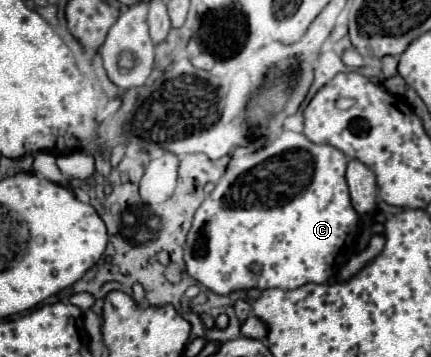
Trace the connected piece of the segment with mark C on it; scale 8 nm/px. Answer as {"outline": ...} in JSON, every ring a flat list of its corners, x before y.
{"outline":[[283,132,279,138,269,142,265,148,259,148,259,152,247,152,245,156,235,158,231,162,231,166,227,168,227,172,223,174,223,178,219,180,219,184,215,186,215,190,205,198,205,202,195,212,193,226,187,234,185,256,183,256,187,274,191,278,195,278,197,282,201,282,203,286,207,286,211,292,221,294,221,296,237,292,237,290,251,290,251,288,293,290,293,288,299,288,303,284,309,284,309,282,313,282,313,284,327,282,355,252,353,246,355,246,355,234,359,228,359,214,351,206,351,198,349,198,349,186,345,180,347,164,349,164,349,158,341,150,337,150,329,144,315,144,305,134,299,134,299,132]]}

